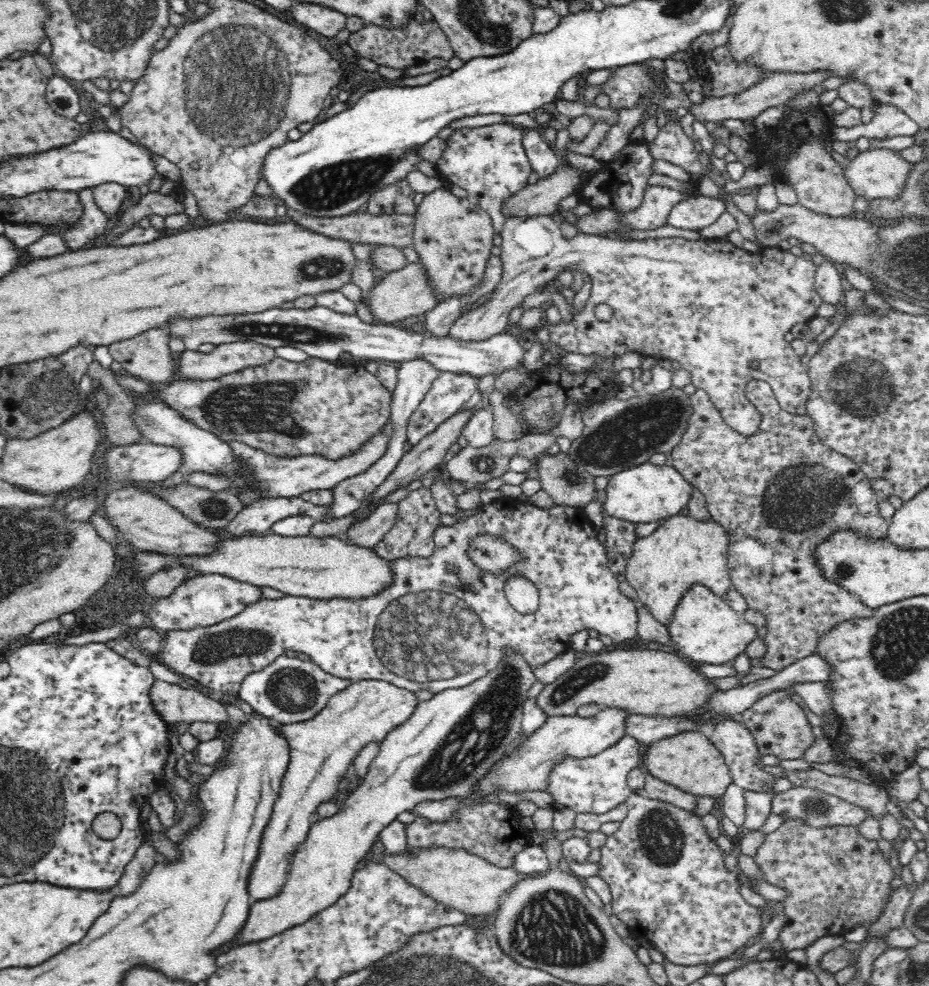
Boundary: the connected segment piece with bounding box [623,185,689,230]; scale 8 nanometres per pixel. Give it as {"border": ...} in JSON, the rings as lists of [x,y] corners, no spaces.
{"border":[[[647,185],[642,194],[642,202],[635,211],[623,213],[623,224],[640,230],[652,230],[666,226],[668,215],[677,202],[689,195],[677,192],[667,186]]]}

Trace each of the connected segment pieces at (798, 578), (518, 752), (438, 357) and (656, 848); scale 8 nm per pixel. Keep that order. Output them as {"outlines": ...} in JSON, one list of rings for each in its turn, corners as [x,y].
{"outlines":[[[[762,380],[749,381],[747,387],[744,388],[744,392],[746,393],[748,401],[750,401],[761,414],[760,430],[755,435],[745,437],[730,428],[728,423],[721,417],[715,404],[710,400],[708,393],[702,389],[696,389],[696,392],[690,395],[693,411],[688,419],[687,429],[681,436],[677,446],[668,454],[668,459],[669,463],[678,470],[690,484],[693,484],[694,488],[704,494],[711,518],[724,527],[724,531],[726,531],[729,538],[729,547],[727,550],[728,566],[733,586],[736,588],[736,591],[746,599],[748,609],[760,611],[767,623],[768,633],[765,637],[766,653],[760,661],[760,664],[762,667],[772,669],[777,673],[788,666],[796,664],[798,660],[804,660],[804,658],[815,654],[817,643],[819,642],[818,638],[820,638],[822,634],[828,633],[828,630],[834,629],[840,622],[850,621],[854,618],[871,618],[874,614],[874,610],[866,607],[866,605],[860,601],[860,597],[848,593],[848,590],[844,589],[844,587],[840,587],[840,585],[828,580],[824,576],[823,570],[819,567],[819,562],[817,562],[816,547],[827,538],[830,538],[836,531],[850,531],[850,533],[856,533],[858,537],[862,537],[866,539],[866,541],[884,540],[887,538],[889,523],[888,520],[880,515],[880,511],[878,511],[878,503],[880,500],[877,494],[872,490],[871,480],[866,478],[862,470],[860,470],[860,465],[856,464],[851,458],[826,446],[816,434],[812,419],[807,414],[788,414],[788,411],[785,411],[783,407],[779,405],[779,402],[776,401],[775,394],[772,393],[772,387]]],[[[603,708],[597,716],[581,718],[575,716],[552,716],[546,723],[532,734],[528,734],[508,754],[504,754],[499,762],[496,762],[486,776],[482,776],[474,788],[472,794],[466,798],[452,796],[444,800],[428,800],[419,802],[414,806],[413,812],[418,817],[424,817],[428,821],[447,823],[455,819],[464,805],[474,802],[484,803],[488,796],[499,795],[500,793],[518,793],[524,791],[548,792],[549,778],[553,768],[563,761],[563,758],[588,758],[600,754],[609,746],[620,740],[625,734],[625,721],[629,715],[626,711],[618,708]]],[[[318,305],[308,310],[296,307],[281,310],[278,307],[261,313],[176,319],[166,327],[172,337],[183,338],[186,348],[193,351],[198,351],[200,344],[206,342],[218,346],[230,342],[254,341],[274,348],[293,346],[304,350],[310,357],[333,363],[341,363],[340,354],[344,352],[350,354],[349,364],[364,366],[370,361],[403,363],[424,359],[439,371],[464,372],[478,379],[486,374],[498,374],[508,368],[517,368],[524,358],[524,350],[514,329],[491,336],[488,340],[460,340],[449,334],[435,336],[429,332],[415,332],[401,327],[399,323],[362,322],[356,315],[338,313]]],[[[634,792],[625,803],[629,808],[628,816],[622,820],[617,832],[608,835],[600,849],[602,868],[599,876],[610,885],[613,914],[627,924],[630,933],[656,944],[670,962],[682,966],[702,963],[710,966],[730,954],[738,954],[750,938],[763,932],[768,922],[762,919],[760,908],[750,905],[740,894],[736,870],[726,868],[726,856],[708,837],[700,816]]]]}

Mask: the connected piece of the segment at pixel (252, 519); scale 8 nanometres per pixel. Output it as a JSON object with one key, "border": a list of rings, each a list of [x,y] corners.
{"border":[[[300,496],[262,498],[244,507],[244,510],[241,510],[241,513],[231,523],[215,532],[222,538],[240,538],[252,530],[270,531],[274,523],[288,517],[306,515],[319,521],[326,512],[328,512],[328,506],[316,506],[302,500]]]}

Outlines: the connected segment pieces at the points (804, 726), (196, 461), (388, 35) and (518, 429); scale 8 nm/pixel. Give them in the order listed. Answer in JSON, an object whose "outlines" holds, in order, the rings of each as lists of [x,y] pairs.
{"outlines":[[[[785,690],[772,691],[759,698],[742,714],[742,722],[753,734],[762,755],[772,754],[781,760],[802,759],[802,754],[814,744],[815,736],[804,710],[790,699]]],[[[134,401],[133,405],[135,408],[133,419],[143,432],[144,441],[179,448],[183,456],[184,472],[207,472],[208,474],[221,472],[224,476],[226,474],[234,476],[234,470],[238,470],[238,465],[232,459],[230,444],[222,442],[210,431],[200,430],[200,427],[196,427],[194,423],[182,419],[172,407],[166,407],[164,403],[152,403],[152,401],[143,405],[138,405]]],[[[416,21],[409,22],[403,29],[386,29],[373,24],[365,24],[362,30],[350,33],[347,44],[366,58],[370,58],[380,66],[404,69],[408,66],[416,66],[430,60],[430,58],[454,58],[454,51],[450,46],[446,33],[439,27],[439,24],[432,21],[425,21],[423,24]]],[[[496,389],[492,392],[490,401],[493,406],[493,431],[496,439],[515,441],[522,438],[526,432],[522,425],[518,423],[516,415],[504,405],[506,401],[506,394]]]]}

